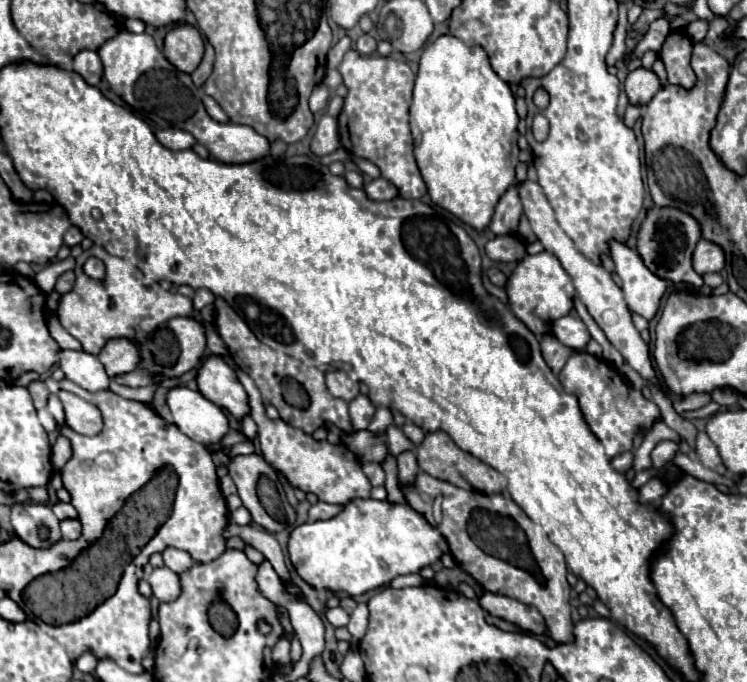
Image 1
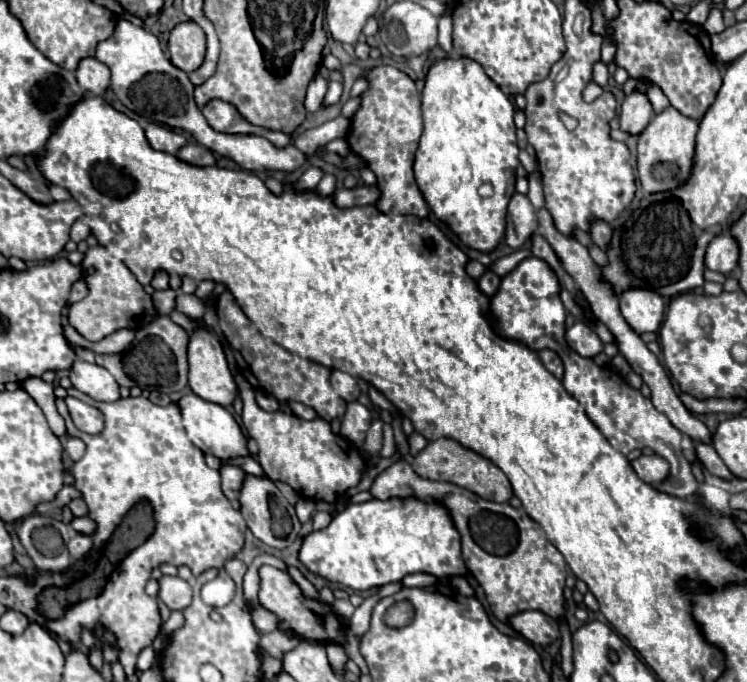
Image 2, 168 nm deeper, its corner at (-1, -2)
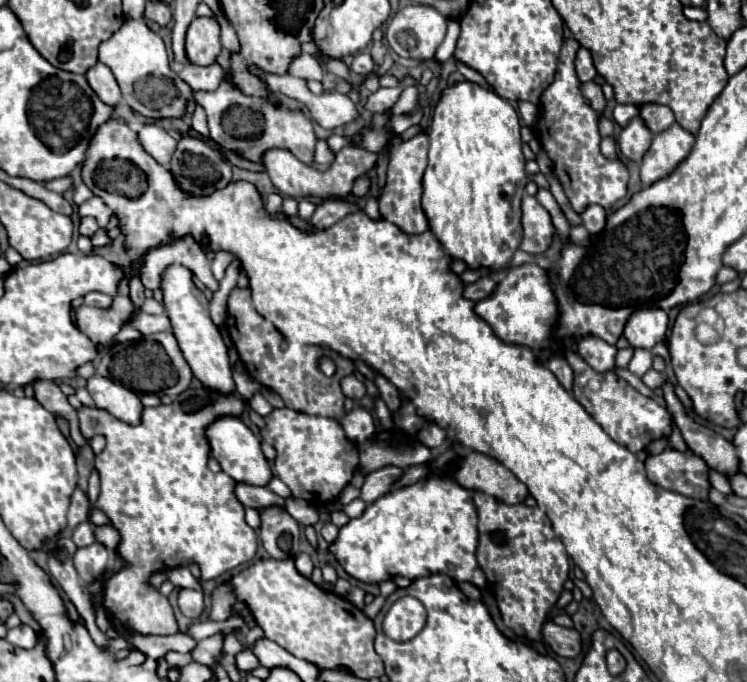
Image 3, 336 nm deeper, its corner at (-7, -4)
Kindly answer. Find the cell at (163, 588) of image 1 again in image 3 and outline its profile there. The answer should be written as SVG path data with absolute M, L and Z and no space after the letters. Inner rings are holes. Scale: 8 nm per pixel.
M181 588L179 590L179 598L177 598L179 610L187 616L187 618L197 618L203 612L203 594L191 588Z

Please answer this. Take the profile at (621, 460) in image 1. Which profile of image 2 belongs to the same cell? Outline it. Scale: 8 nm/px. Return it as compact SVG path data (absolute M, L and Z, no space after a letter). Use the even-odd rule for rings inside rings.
M657 454L639 456L635 462L631 462L631 466L637 472L637 476L651 486L661 484L669 476L669 462Z

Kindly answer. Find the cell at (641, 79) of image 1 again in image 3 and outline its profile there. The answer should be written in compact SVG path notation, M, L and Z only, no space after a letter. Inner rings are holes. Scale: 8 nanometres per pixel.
M635 116L631 118L631 122L621 130L617 142L619 142L619 148L621 148L621 154L627 156L627 158L633 158L633 160L641 160L641 156L649 150L651 146L651 138L653 138L653 132L647 128L645 120L641 116Z

